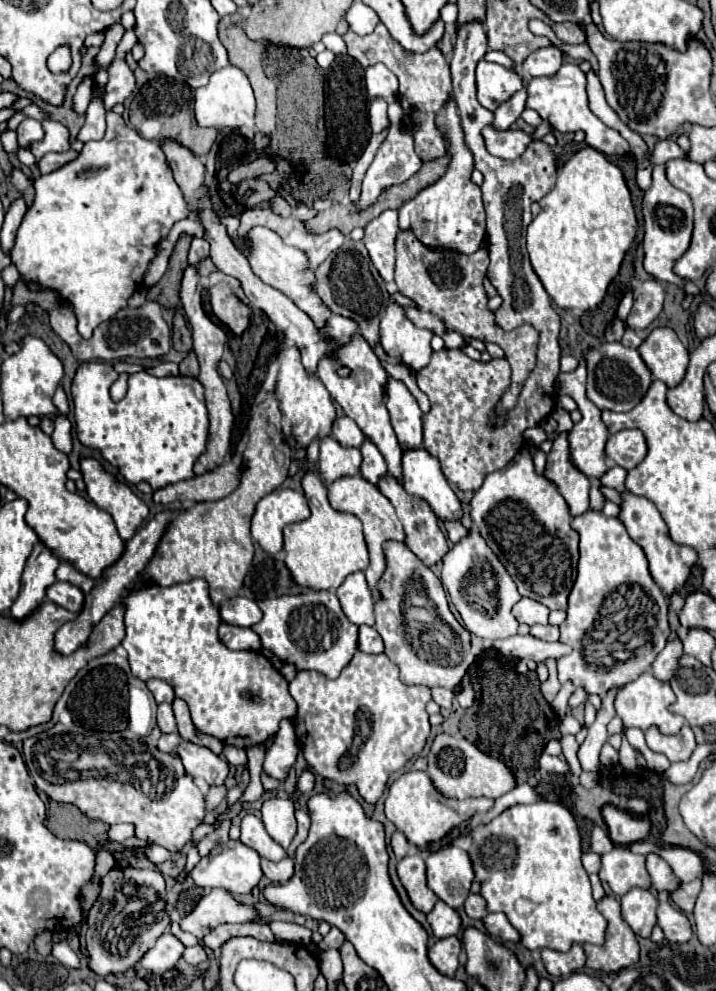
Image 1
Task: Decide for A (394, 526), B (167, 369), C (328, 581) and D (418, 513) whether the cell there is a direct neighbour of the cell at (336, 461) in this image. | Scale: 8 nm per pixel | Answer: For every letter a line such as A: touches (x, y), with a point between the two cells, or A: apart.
A: touches (342, 477)
B: apart
C: touches (321, 476)
D: apart

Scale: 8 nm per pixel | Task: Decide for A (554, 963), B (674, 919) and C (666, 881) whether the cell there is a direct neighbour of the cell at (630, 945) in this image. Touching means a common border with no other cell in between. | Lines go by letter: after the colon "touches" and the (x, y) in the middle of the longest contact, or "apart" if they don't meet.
A: touches (584, 954)
B: apart
C: apart

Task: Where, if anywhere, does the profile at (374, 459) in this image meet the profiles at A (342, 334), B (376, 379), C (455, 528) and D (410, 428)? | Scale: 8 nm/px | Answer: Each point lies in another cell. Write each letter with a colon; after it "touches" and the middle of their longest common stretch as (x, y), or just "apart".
A: apart
B: touches (379, 452)
C: apart
D: apart

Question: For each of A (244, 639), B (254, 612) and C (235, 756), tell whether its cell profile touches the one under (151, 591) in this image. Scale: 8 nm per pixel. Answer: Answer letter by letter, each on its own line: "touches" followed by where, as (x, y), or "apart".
A: touches (228, 647)
B: touches (219, 613)
C: touches (236, 746)

